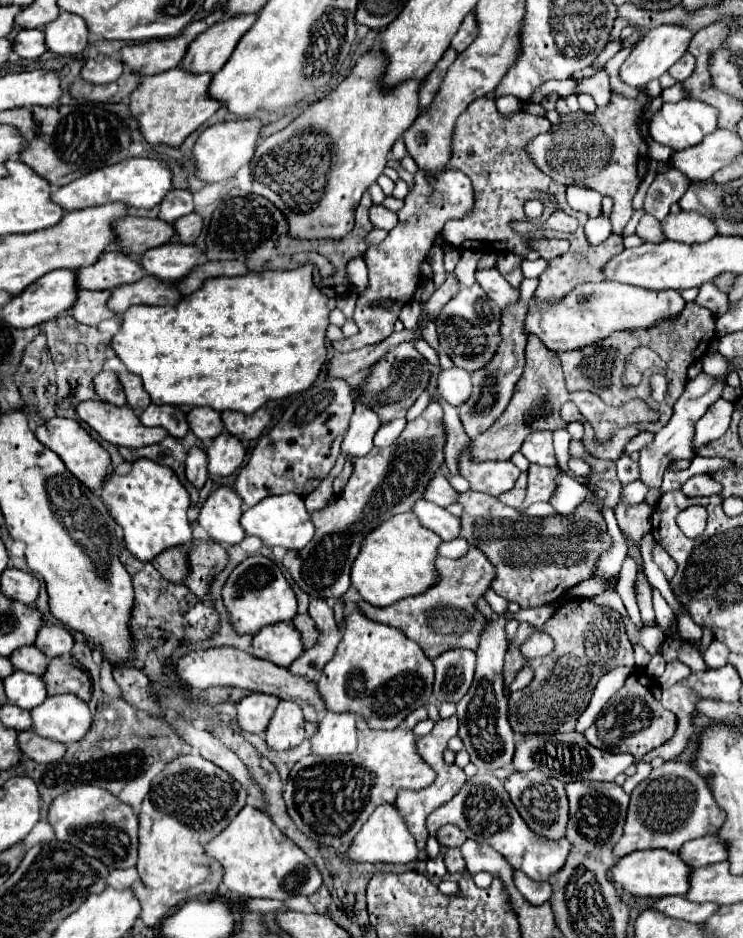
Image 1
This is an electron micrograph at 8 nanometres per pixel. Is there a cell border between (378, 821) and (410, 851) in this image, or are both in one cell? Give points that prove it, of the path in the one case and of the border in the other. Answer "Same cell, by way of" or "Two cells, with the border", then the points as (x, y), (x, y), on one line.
Same cell, by way of (386, 844)

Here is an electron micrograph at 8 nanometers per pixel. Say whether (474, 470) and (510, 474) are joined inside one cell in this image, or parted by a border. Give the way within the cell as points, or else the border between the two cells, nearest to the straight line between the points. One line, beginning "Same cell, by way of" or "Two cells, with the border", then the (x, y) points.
Same cell, by way of (495, 470)

